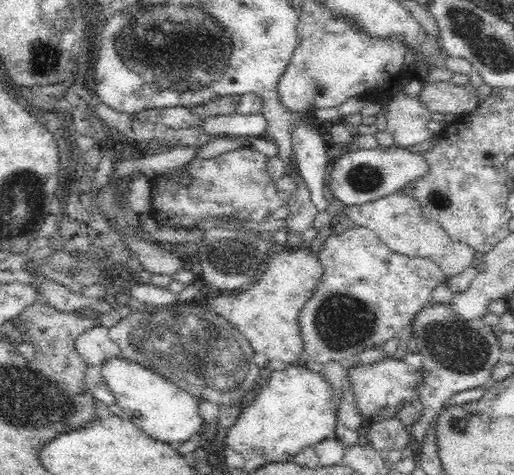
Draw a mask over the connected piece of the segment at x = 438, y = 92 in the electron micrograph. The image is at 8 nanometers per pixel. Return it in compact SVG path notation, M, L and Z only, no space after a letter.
M452 81L424 83L417 96L430 112L454 113L465 116L480 106L480 96L472 84L459 85Z

